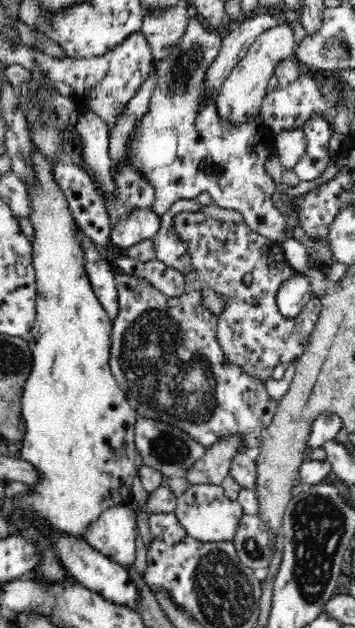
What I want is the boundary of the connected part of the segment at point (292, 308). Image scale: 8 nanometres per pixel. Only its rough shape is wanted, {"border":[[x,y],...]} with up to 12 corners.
{"border":[[295,272],[279,287],[276,302],[295,319],[314,295],[309,279]]}

